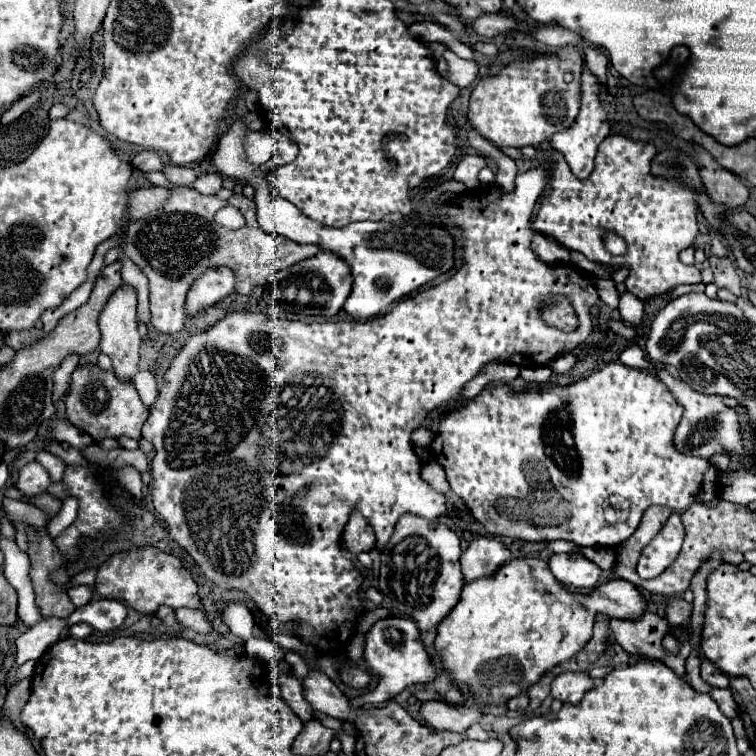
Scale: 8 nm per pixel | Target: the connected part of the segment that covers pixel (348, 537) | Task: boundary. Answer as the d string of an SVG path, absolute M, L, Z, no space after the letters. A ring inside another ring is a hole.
M359 511L351 513L345 531L343 531L343 539L347 545L347 551L351 555L359 555L363 551L371 551L373 543L375 543L375 533L373 527L363 519L363 515Z

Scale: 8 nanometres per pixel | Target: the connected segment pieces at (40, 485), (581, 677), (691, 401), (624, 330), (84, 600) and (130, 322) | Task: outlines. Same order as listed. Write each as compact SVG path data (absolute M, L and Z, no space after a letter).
M31 461L19 471L19 479L17 479L15 487L25 495L39 495L39 493L47 491L49 483L51 483L51 479L49 479L47 471L37 461Z
M565 671L553 679L551 695L563 703L579 703L591 687L593 679L587 671Z
M657 369L657 377L669 385L671 393L675 393L675 399L685 407L683 419L679 423L679 429L675 431L675 449L685 453L685 455L695 455L695 457L703 457L709 459L711 455L719 453L719 451L727 451L729 455L733 455L735 451L743 451L741 447L741 429L739 429L739 415L733 407L727 407L723 403L725 397L719 395L703 395L693 391L687 383L675 379L669 371L665 369Z
M611 319L611 321L609 321L609 329L626 341L632 341L636 336L636 332L633 327L627 327L621 323L621 321L617 321L617 319Z
M79 585L79 587L71 587L67 595L71 597L71 601L73 601L77 607L83 607L83 605L87 605L89 599L91 599L91 589L85 587L85 585Z
M121 285L105 303L101 315L99 315L99 329L101 329L101 341L99 349L111 357L113 371L119 379L131 381L135 377L137 363L139 363L139 347L141 337L137 331L137 319L135 319L135 307L137 307L137 291L131 285Z

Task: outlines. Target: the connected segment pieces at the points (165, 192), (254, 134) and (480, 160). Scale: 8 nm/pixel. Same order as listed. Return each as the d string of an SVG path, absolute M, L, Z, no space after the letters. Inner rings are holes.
M139 187L129 191L129 211L127 211L127 219L129 219L129 229L125 229L125 237L121 239L121 247L123 253L147 275L149 279L149 301L151 301L151 313L153 313L153 327L161 333L177 333L183 329L183 321L185 321L185 295L187 289L191 287L191 281L195 281L195 277L203 275L205 269L209 267L229 267L235 275L235 289L241 295L251 295L253 285L265 285L267 277L271 277L275 271L279 269L287 269L293 263L299 263L307 257L313 257L319 247L317 245L301 245L295 243L287 237L279 237L279 235L271 235L265 233L263 229L259 229L259 225L255 227L255 203L243 195L231 195L225 203L217 197L207 197L201 195L195 189L189 187ZM223 205L233 205L237 207L243 217L245 217L245 225L241 229L223 229L213 221L213 215L223 207Z
M249 131L245 137L247 161L253 165L263 165L275 153L275 139L269 131Z
M479 153L475 155L467 155L455 169L455 179L465 183L469 189L477 189L479 187L479 179L477 173L487 165L487 159Z

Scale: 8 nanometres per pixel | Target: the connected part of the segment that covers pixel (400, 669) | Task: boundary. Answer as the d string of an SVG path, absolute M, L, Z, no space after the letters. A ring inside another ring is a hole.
M405 617L379 619L371 627L371 631L367 633L365 661L369 663L369 667L377 675L381 675L381 681L379 681L379 689L369 691L360 697L351 699L351 707L355 707L355 709L361 709L367 703L371 703L371 705L387 703L397 693L401 693L405 687L415 685L415 683L427 685L427 683L435 681L435 677L437 677L437 667L431 661L425 645L421 643L421 633L419 633L417 625L411 619L405 619ZM393 633L395 633L395 643L393 643Z

